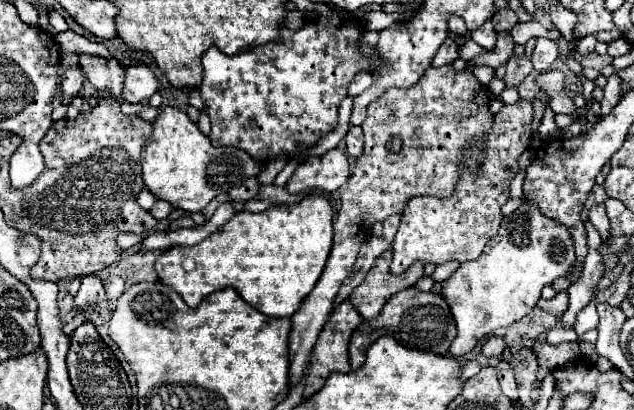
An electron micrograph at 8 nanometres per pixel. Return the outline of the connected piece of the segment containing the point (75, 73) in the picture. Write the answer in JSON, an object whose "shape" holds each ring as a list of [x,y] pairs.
{"shape":[[[76,66],[76,68],[68,68],[68,70],[62,74],[60,88],[62,88],[62,102],[64,102],[64,104],[70,104],[70,100],[78,94],[82,82],[84,82],[84,74],[82,74],[82,70],[80,70],[78,66]]]}

